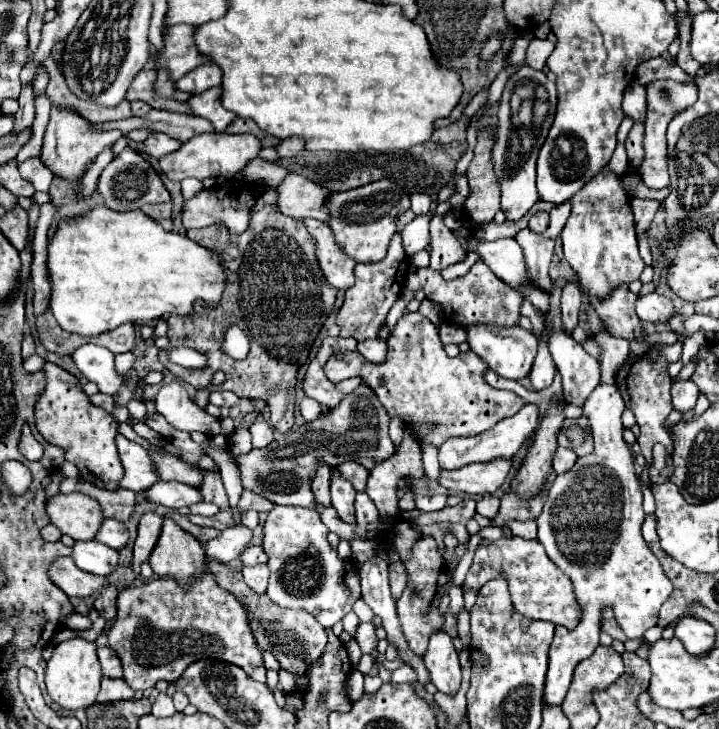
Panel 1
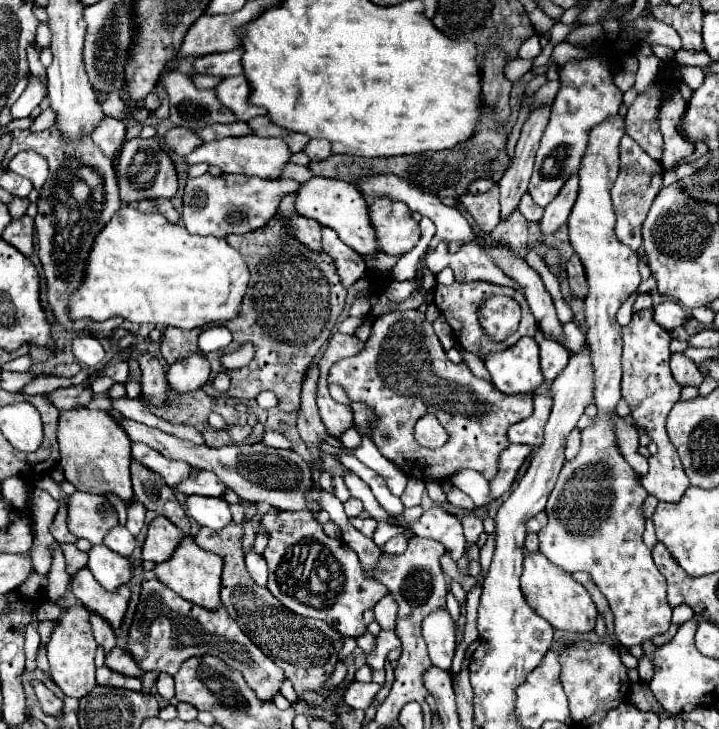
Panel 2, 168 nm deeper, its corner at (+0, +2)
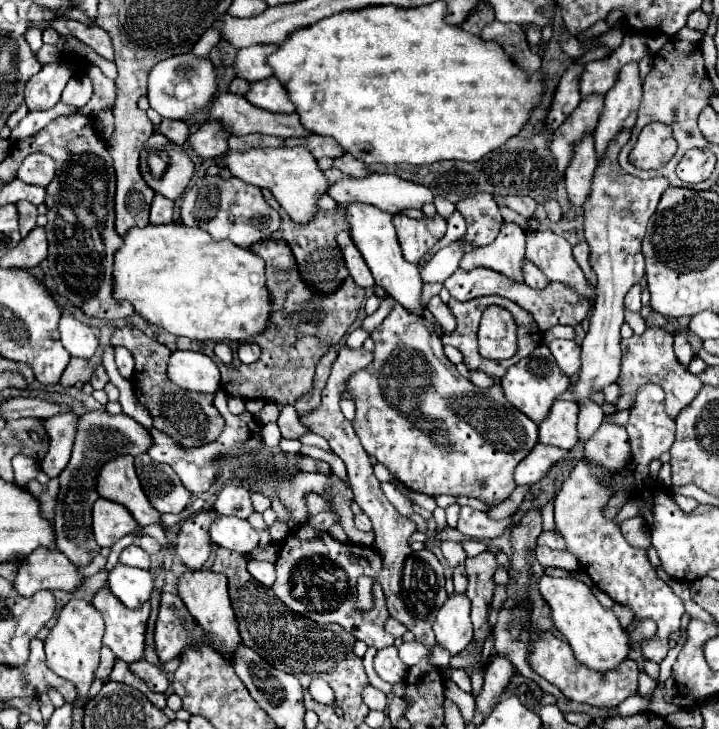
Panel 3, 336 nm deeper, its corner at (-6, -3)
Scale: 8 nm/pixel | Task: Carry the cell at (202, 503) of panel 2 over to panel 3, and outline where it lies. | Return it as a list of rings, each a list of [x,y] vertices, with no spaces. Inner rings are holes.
[[[218,516],[210,528],[212,542],[234,550],[242,556],[248,556],[254,548],[258,548],[258,532],[242,518],[236,516]]]

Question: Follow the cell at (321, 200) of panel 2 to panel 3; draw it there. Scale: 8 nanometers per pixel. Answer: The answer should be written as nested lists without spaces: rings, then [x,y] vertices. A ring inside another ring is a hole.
[[[352,202],[352,204],[346,204],[346,208],[348,208],[346,220],[350,224],[352,240],[358,246],[358,250],[362,252],[362,256],[364,256],[364,260],[376,280],[376,286],[384,288],[388,292],[388,296],[398,300],[408,312],[424,316],[426,304],[422,302],[422,278],[420,278],[418,266],[406,262],[406,258],[402,256],[402,248],[398,244],[392,216],[388,212],[382,212],[374,206],[370,206],[370,204]]]

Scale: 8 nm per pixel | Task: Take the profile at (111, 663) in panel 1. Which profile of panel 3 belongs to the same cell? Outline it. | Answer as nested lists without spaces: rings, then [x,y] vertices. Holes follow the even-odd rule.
[[[146,660],[134,662],[134,664],[130,664],[130,668],[132,668],[132,672],[138,674],[154,692],[166,692],[166,690],[168,690],[170,682],[168,682],[168,676],[166,676],[166,672],[164,672],[162,668],[154,666],[154,664],[146,662]]]

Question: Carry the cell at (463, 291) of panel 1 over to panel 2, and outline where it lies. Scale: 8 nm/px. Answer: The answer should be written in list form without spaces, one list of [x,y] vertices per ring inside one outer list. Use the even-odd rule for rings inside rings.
[[[470,281],[470,283],[452,283],[452,285],[442,285],[442,283],[436,283],[434,285],[434,305],[438,307],[438,311],[446,317],[446,321],[450,323],[454,335],[456,335],[456,341],[466,349],[466,351],[472,351],[476,355],[486,355],[488,351],[502,351],[502,349],[508,349],[512,347],[520,337],[528,335],[528,337],[534,337],[536,333],[536,321],[534,321],[534,315],[530,313],[530,307],[524,299],[524,295],[512,287],[500,287],[500,285],[494,285],[494,283],[484,283],[484,281]],[[488,295],[508,295],[512,299],[516,299],[522,307],[522,321],[520,321],[520,327],[514,335],[510,335],[504,343],[496,343],[492,339],[488,339],[488,335],[484,335],[484,329],[480,327],[480,319],[478,319],[478,311],[480,311],[480,303],[488,297]]]

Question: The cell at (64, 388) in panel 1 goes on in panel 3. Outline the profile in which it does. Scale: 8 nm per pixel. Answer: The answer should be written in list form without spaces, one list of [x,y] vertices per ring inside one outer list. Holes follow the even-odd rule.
[[[118,456],[100,470],[98,494],[106,500],[124,504],[140,526],[160,524],[160,512],[150,506],[136,478],[132,456]]]

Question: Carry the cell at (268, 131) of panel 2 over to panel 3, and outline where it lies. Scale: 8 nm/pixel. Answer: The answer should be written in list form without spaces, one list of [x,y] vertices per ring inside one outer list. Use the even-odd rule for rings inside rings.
[[[312,134],[312,136],[306,136],[306,138],[288,138],[286,146],[304,146],[306,150],[312,152],[312,156],[316,160],[320,160],[324,156],[334,158],[334,156],[346,154],[344,148],[338,148],[336,140],[330,140],[328,136],[318,136],[318,134]]]

